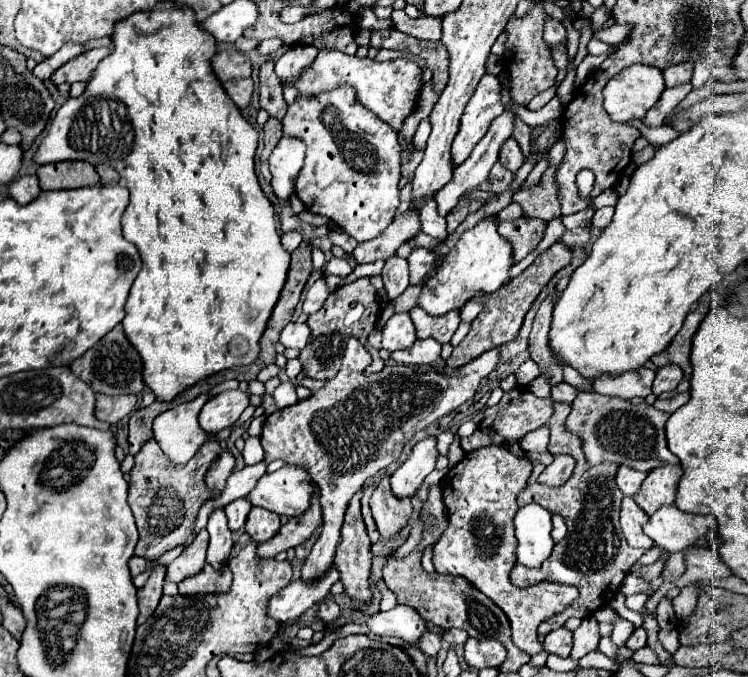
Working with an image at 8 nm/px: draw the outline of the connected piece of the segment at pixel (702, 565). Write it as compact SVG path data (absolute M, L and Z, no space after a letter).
M688 548L686 554L686 574L676 580L678 588L706 582L706 580L718 580L718 578L728 578L732 576L732 570L722 562L718 552L712 548Z

